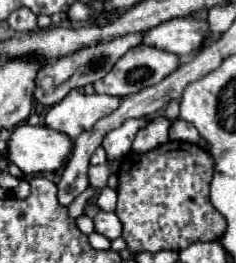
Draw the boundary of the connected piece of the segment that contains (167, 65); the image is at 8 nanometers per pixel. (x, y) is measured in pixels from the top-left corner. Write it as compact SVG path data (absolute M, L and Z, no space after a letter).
M136 46L132 50L128 50L116 64L114 68L94 84L96 92L98 94L108 94L108 96L116 96L116 98L126 98L130 94L136 94L140 92L142 88L148 88L148 86L154 86L158 82L162 82L168 74L172 74L172 70L176 70L180 66L180 60L176 54L170 54L170 52L164 52L164 50L158 50L158 48L152 48L152 46Z

